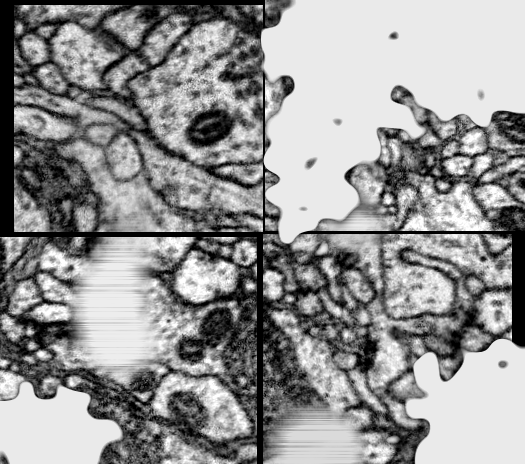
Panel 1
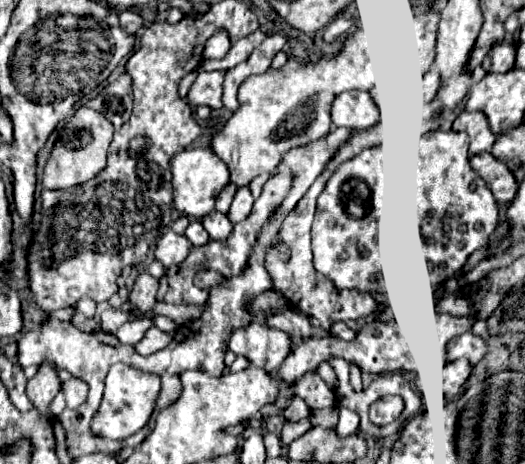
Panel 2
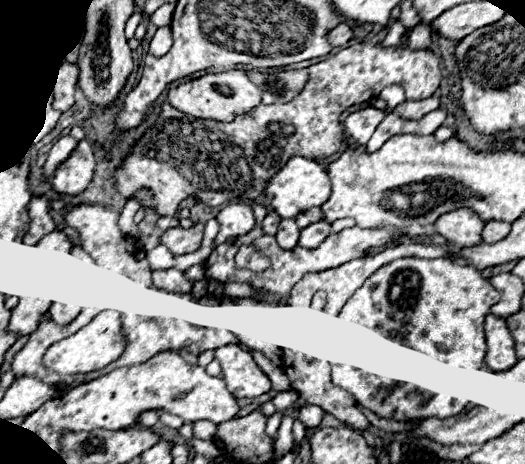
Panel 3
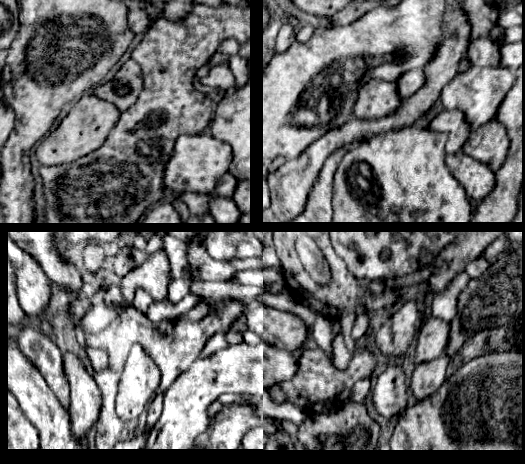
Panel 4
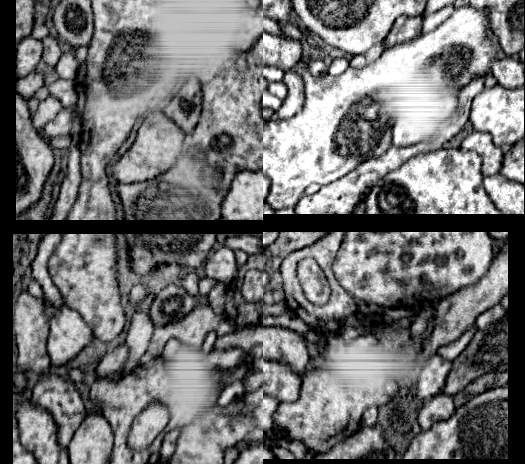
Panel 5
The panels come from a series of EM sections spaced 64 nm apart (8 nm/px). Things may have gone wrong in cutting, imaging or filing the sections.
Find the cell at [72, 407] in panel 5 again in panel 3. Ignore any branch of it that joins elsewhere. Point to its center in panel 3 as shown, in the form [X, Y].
[41, 225]

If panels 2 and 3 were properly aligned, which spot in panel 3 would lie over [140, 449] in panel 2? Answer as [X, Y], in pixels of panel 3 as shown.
[77, 394]

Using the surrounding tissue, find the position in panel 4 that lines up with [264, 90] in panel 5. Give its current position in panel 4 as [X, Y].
[221, 68]

